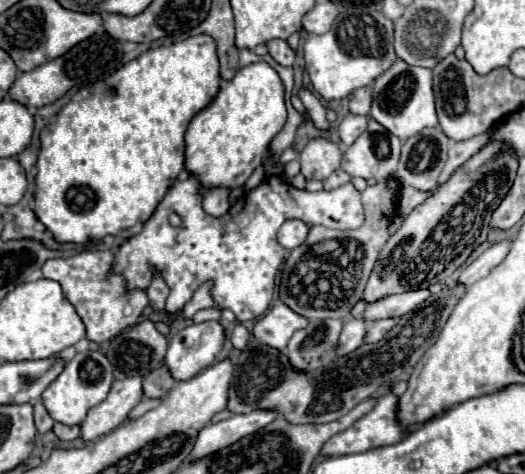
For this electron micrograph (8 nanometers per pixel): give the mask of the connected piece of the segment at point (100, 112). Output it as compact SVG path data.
M168 35L151 43L146 53L138 55L136 59L122 65L116 73L112 73L108 79L98 81L94 85L82 87L58 113L56 121L48 123L40 133L40 153L38 153L38 175L36 175L36 217L46 225L46 229L54 235L58 243L88 243L88 241L100 241L106 235L116 235L124 229L134 227L136 223L144 223L154 213L160 199L166 195L170 185L176 181L180 171L184 169L184 133L190 123L190 119L204 109L214 95L218 93L220 83L220 71L218 71L218 57L216 57L216 43L210 35L196 35L181 41L180 38Z

